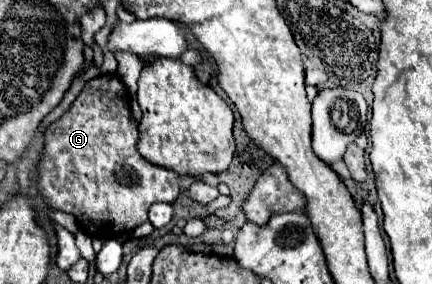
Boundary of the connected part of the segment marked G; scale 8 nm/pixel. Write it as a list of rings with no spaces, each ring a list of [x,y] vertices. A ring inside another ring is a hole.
[[[103,74],[89,82],[75,98],[71,108],[55,120],[45,132],[43,154],[37,164],[37,190],[41,198],[49,204],[49,208],[69,212],[77,218],[83,232],[95,238],[117,238],[119,234],[129,234],[139,224],[147,222],[147,212],[155,202],[169,202],[173,204],[179,196],[177,174],[167,168],[159,168],[147,162],[137,152],[137,122],[133,120],[129,108],[129,94],[125,84],[115,74]]]

